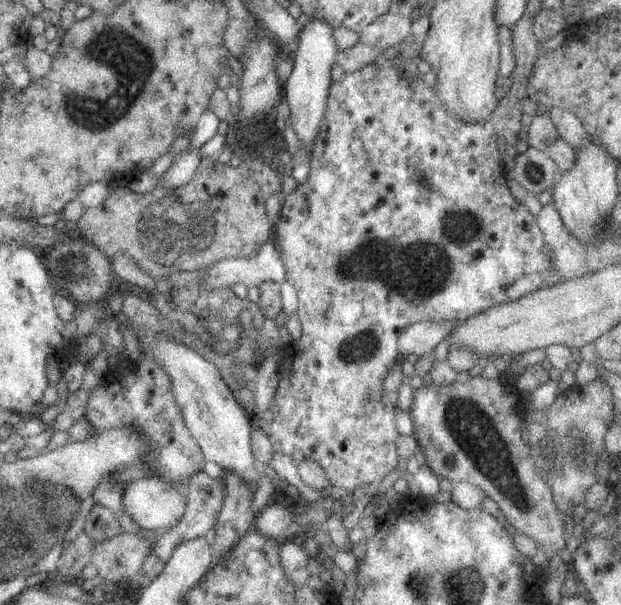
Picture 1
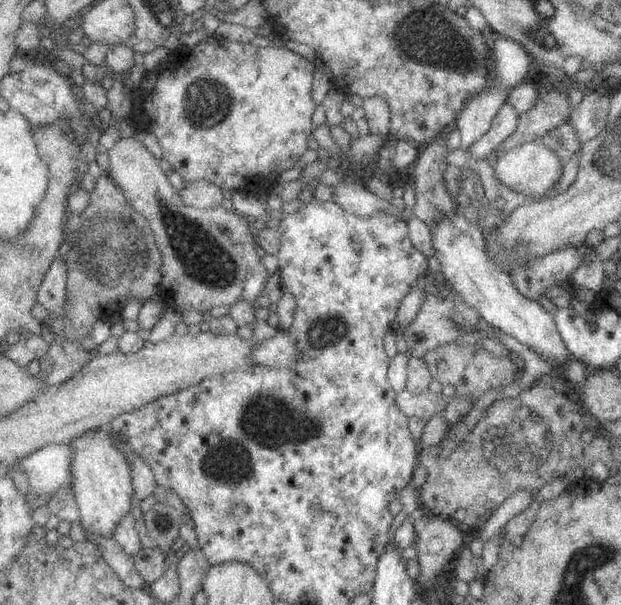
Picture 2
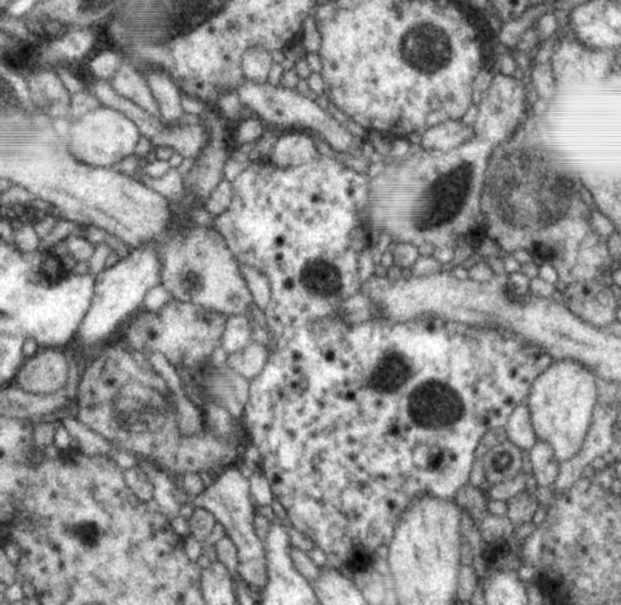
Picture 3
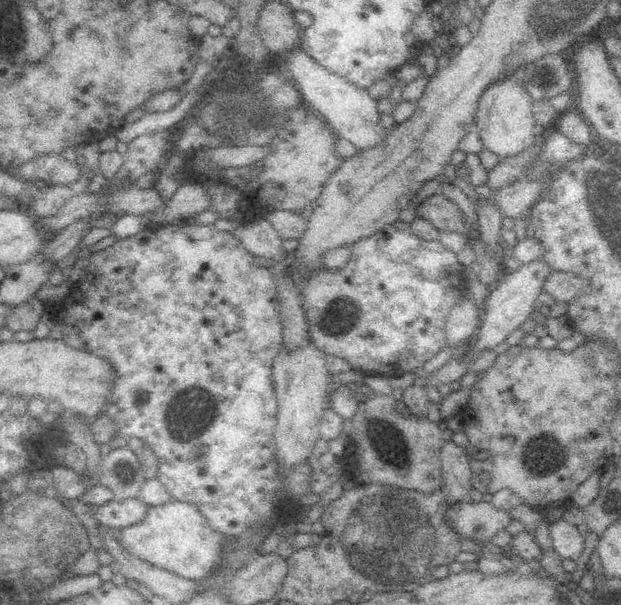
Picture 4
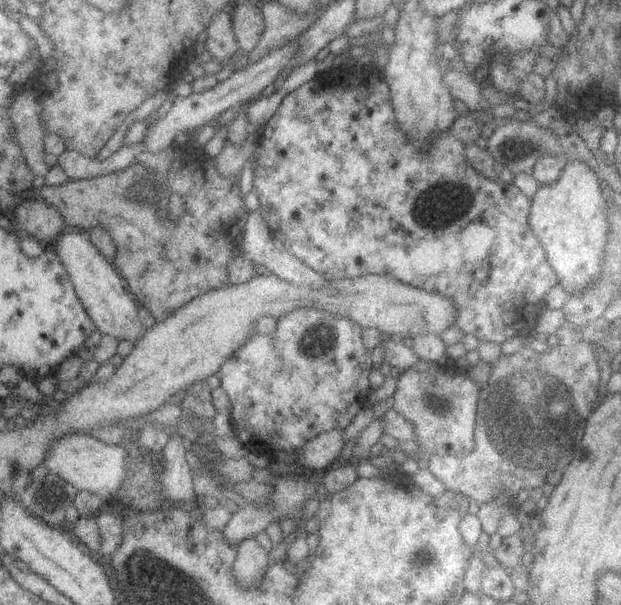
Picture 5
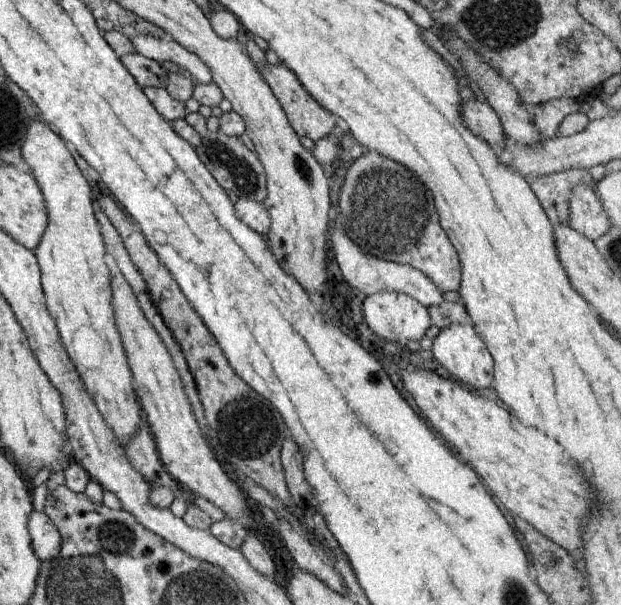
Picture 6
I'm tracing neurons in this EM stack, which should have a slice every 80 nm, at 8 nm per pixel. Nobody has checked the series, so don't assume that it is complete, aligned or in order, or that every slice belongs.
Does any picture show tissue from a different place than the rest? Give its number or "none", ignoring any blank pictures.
6

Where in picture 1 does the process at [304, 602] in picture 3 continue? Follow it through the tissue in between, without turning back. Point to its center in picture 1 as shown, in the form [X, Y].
[305, 90]

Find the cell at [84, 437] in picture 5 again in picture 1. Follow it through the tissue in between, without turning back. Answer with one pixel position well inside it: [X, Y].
[154, 503]

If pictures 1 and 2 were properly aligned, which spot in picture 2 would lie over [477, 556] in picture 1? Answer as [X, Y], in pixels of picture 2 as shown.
[191, 135]

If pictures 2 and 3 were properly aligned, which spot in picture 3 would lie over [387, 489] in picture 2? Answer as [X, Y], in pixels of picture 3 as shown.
[275, 445]

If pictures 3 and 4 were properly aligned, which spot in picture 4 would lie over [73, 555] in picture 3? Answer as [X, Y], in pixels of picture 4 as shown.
[97, 30]

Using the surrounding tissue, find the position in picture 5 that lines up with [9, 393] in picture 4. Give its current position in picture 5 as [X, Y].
[448, 21]

